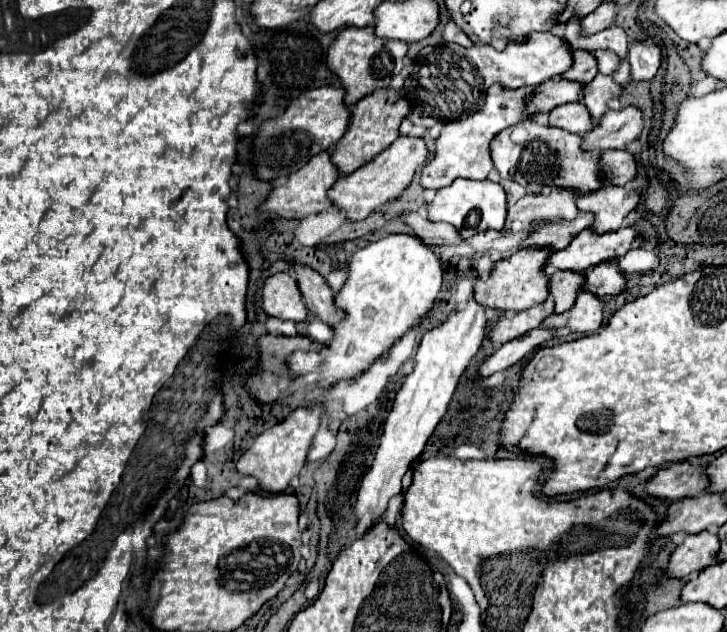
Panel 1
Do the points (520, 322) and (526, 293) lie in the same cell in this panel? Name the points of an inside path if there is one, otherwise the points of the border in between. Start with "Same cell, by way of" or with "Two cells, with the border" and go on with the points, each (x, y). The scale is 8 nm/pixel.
Two cells, with the border (505, 314), (529, 310), (530, 308), (537, 306), (538, 304), (542, 304), (542, 302), (545, 302), (550, 296)

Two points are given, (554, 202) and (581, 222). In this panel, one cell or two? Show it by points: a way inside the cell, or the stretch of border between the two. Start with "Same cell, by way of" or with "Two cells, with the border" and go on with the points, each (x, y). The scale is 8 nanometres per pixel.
Two cells, with the border (521, 247), (521, 245), (527, 240), (527, 237), (531, 235), (531, 233), (535, 230), (535, 223), (569, 222), (575, 220), (581, 214), (581, 211)

